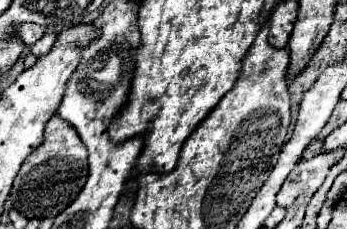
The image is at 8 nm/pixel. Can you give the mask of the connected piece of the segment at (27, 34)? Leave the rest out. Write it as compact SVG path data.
M24 23L22 27L18 27L18 33L20 33L20 37L22 37L22 41L26 45L32 45L32 43L36 43L46 33L46 27L34 25L34 23Z

